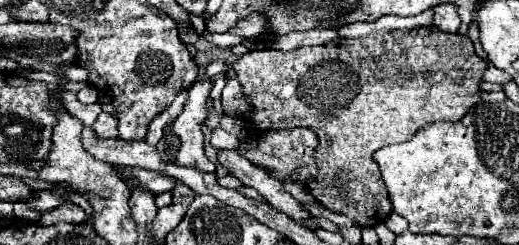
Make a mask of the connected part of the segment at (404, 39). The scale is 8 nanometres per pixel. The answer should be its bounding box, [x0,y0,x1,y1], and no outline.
[232,26,486,228]

